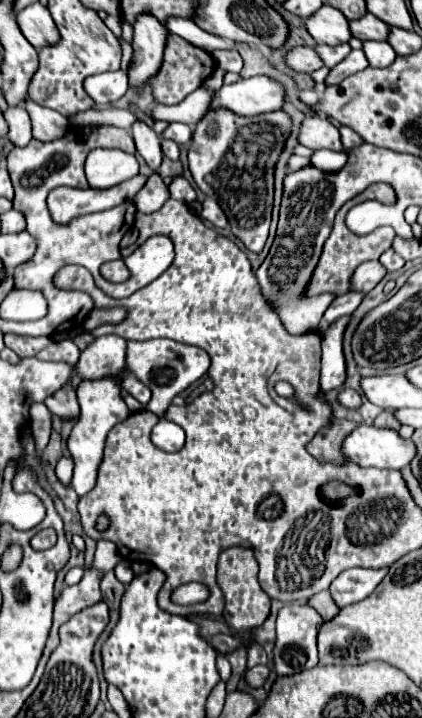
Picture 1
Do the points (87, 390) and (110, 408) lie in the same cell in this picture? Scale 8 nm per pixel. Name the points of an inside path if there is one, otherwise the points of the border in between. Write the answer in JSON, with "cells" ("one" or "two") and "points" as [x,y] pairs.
{"cells":"one","points":[[103,403]]}

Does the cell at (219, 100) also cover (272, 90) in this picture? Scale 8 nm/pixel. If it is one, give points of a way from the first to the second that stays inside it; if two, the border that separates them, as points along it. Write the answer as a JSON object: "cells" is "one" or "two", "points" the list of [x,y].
{"cells":"one","points":[[245,90]]}

